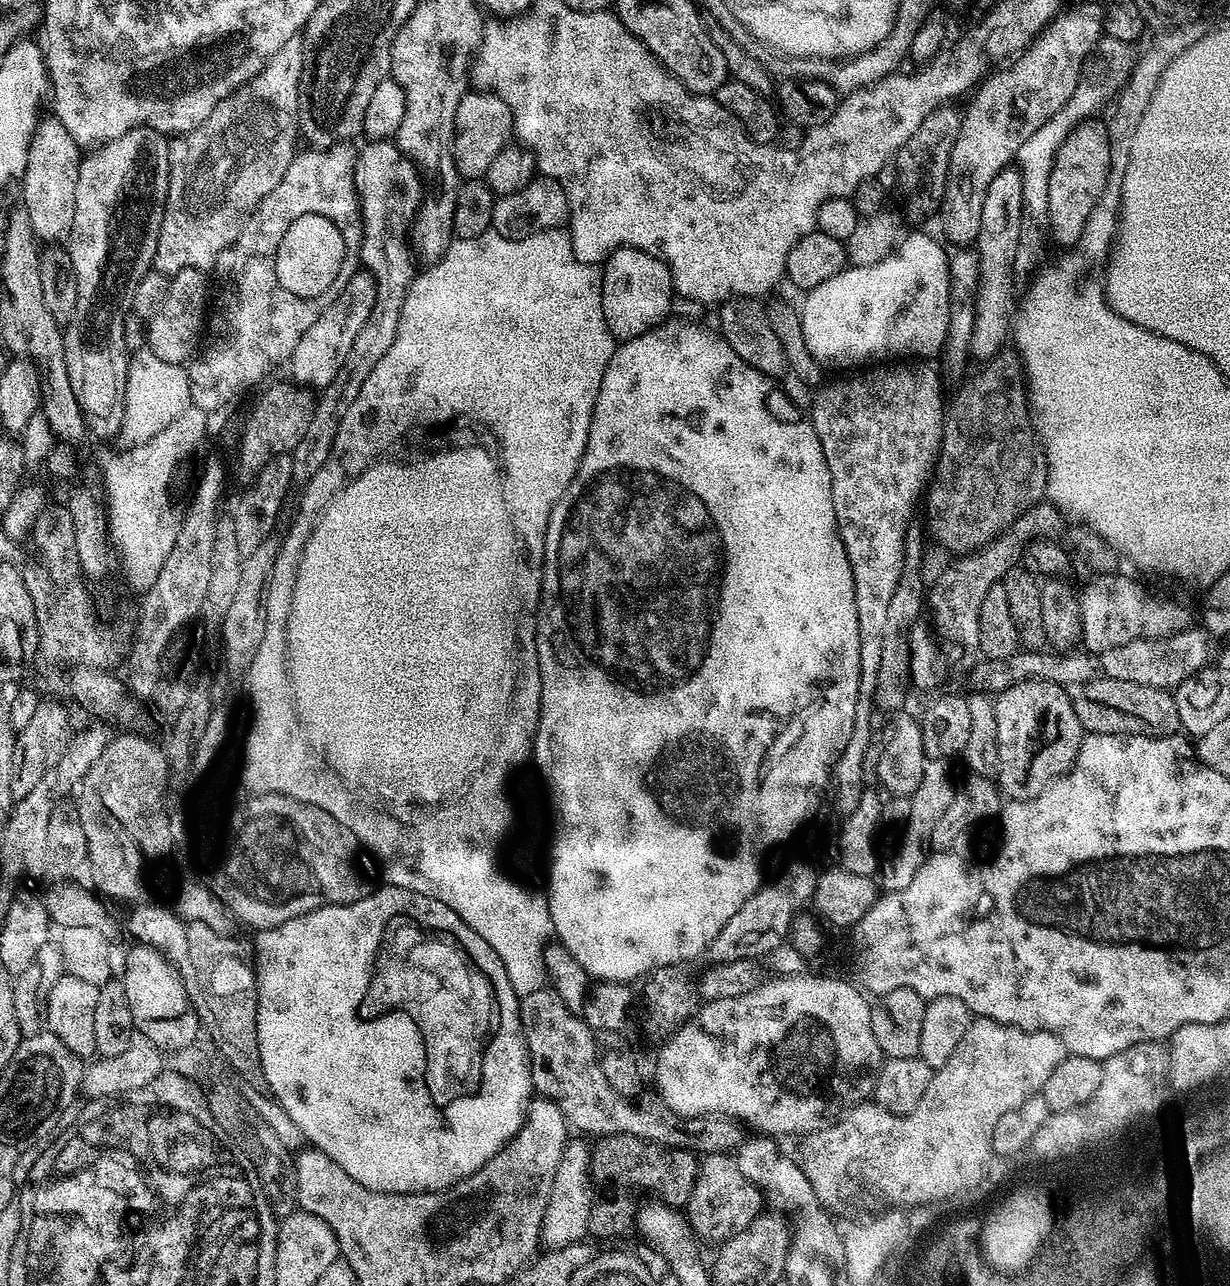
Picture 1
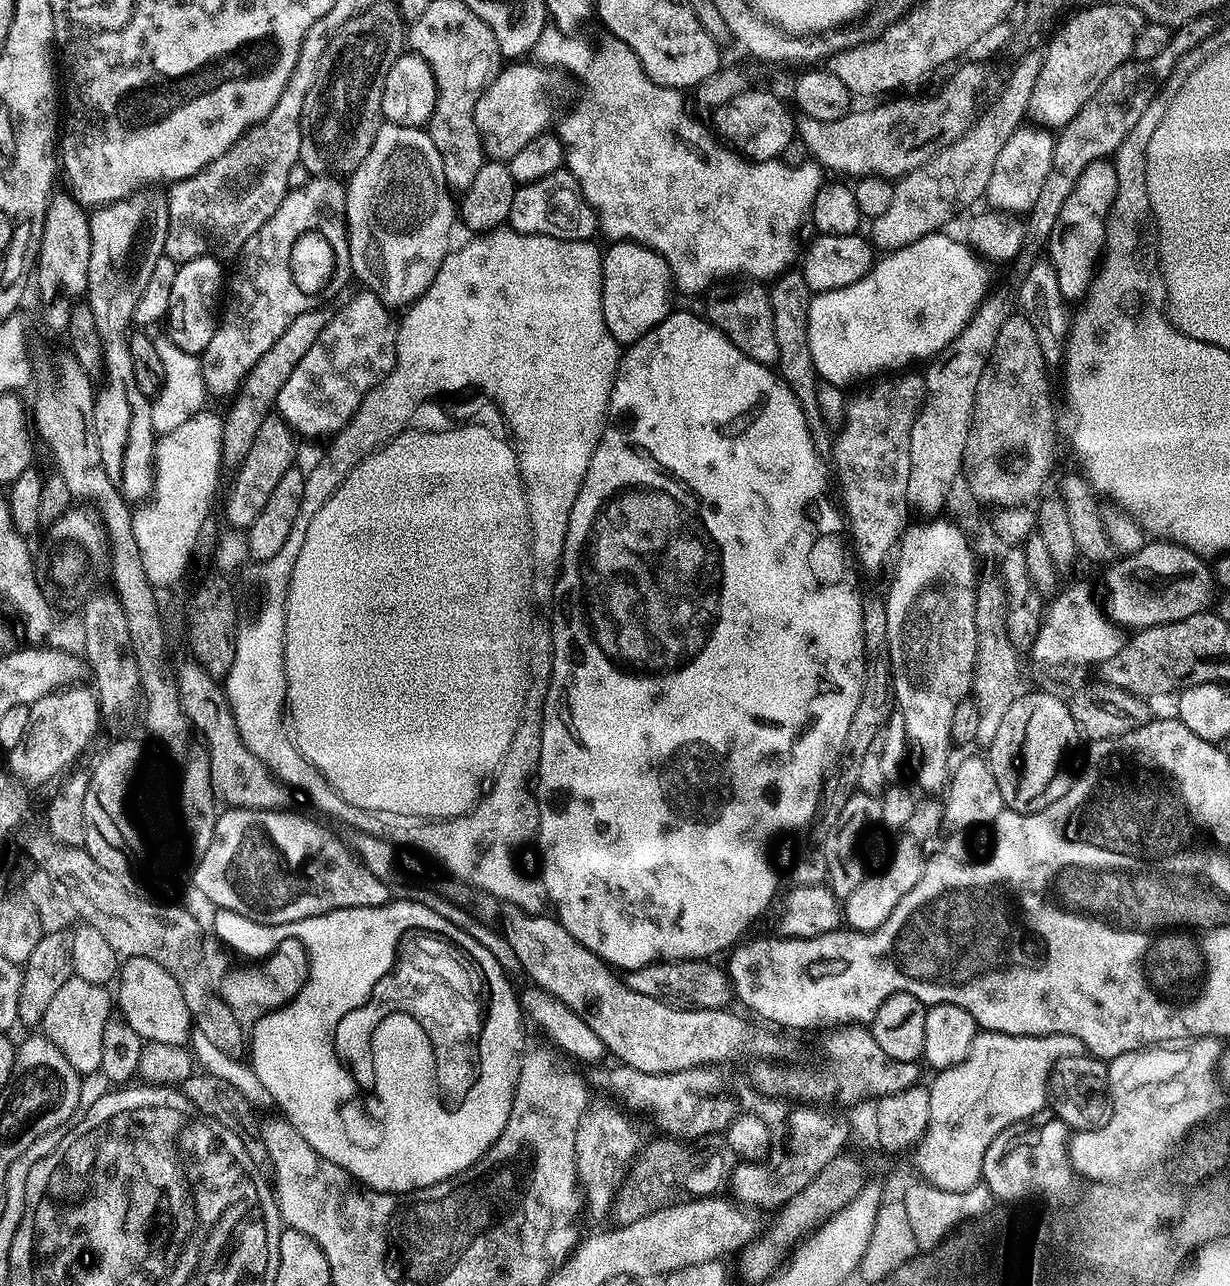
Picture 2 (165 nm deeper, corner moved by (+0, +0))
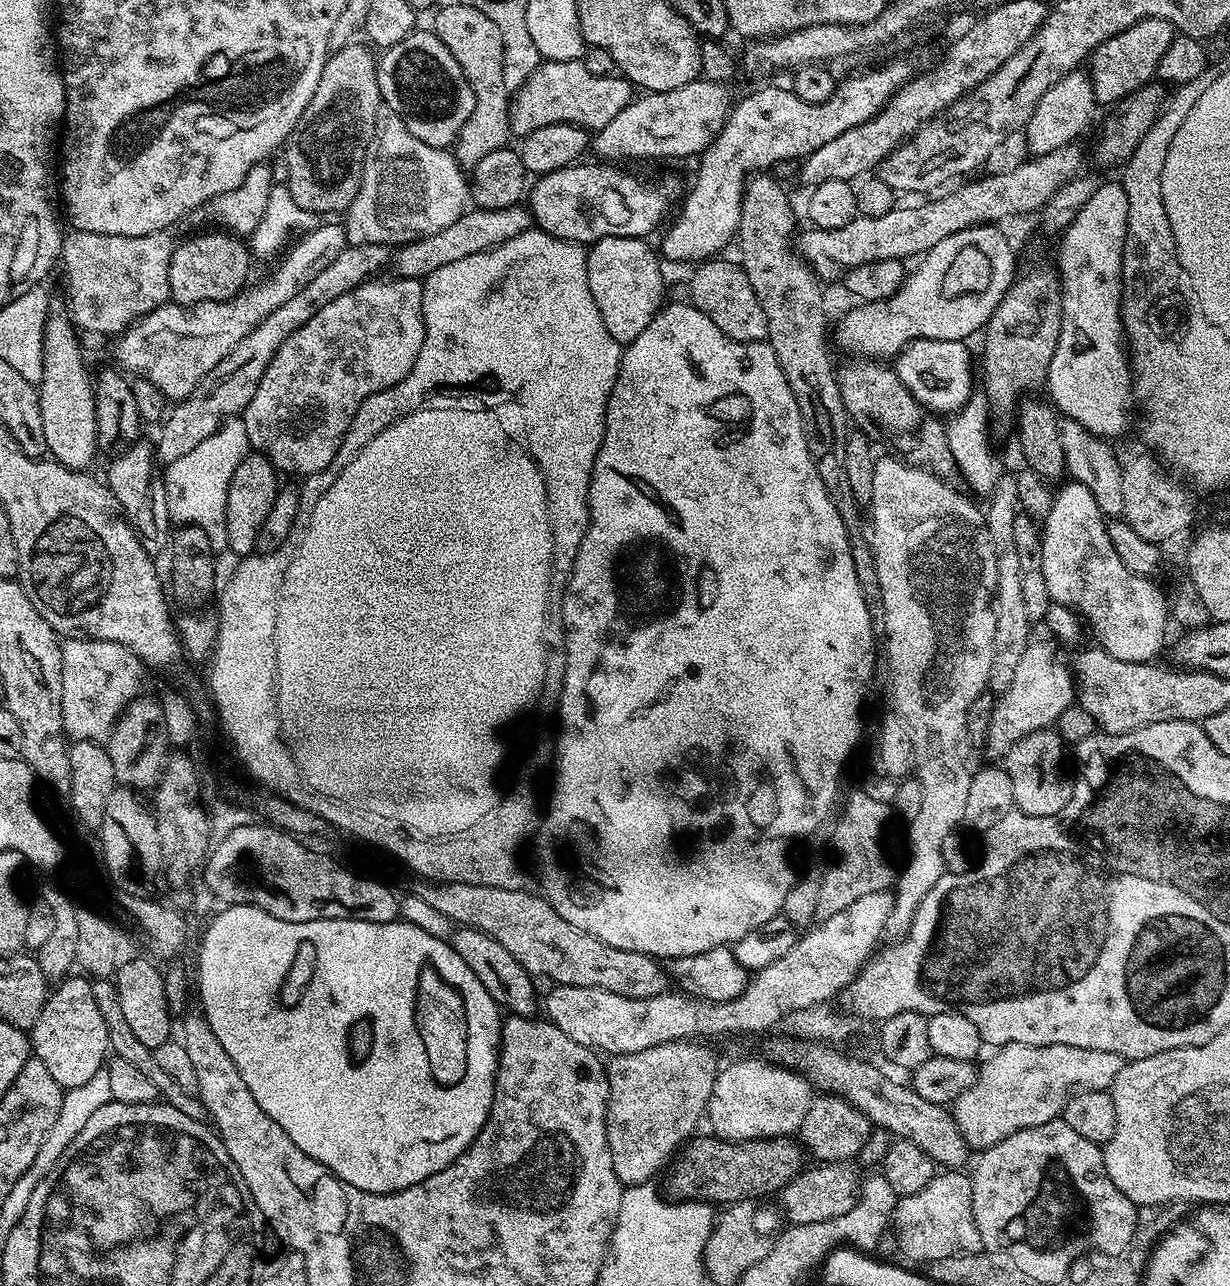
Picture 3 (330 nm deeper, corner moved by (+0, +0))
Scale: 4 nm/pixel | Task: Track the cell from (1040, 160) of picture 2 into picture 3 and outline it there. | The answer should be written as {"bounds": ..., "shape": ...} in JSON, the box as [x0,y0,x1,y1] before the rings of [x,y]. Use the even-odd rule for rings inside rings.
{"bounds":[1022,70,1098,156],"shape":[[[1073,70],[1063,76],[1046,94],[1042,94],[1038,106],[1034,106],[1034,114],[1030,114],[1022,136],[1028,139],[1029,153],[1036,156],[1045,156],[1054,150],[1064,148],[1073,143],[1088,128],[1092,120],[1092,111],[1098,108],[1096,92],[1092,89],[1092,81],[1087,75],[1084,76],[1080,70]]]}

